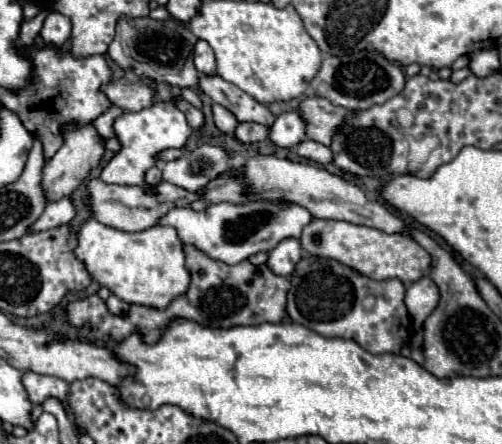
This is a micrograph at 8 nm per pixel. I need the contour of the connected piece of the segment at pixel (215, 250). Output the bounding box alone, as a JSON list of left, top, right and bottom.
[159,201,313,265]

